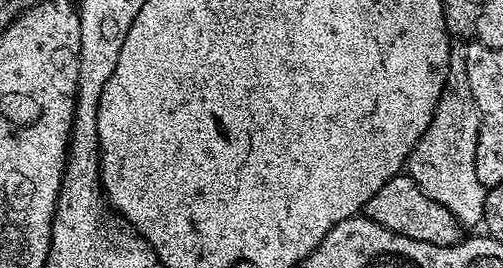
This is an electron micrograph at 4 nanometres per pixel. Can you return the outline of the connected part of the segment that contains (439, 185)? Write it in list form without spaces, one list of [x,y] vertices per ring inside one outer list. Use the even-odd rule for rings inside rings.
[[[461,50],[450,52],[448,86],[442,92],[428,129],[416,141],[404,168],[432,201],[444,205],[457,217],[463,228],[479,226],[484,213],[487,188],[476,177],[476,145],[478,144],[478,110],[468,89],[466,56]]]

